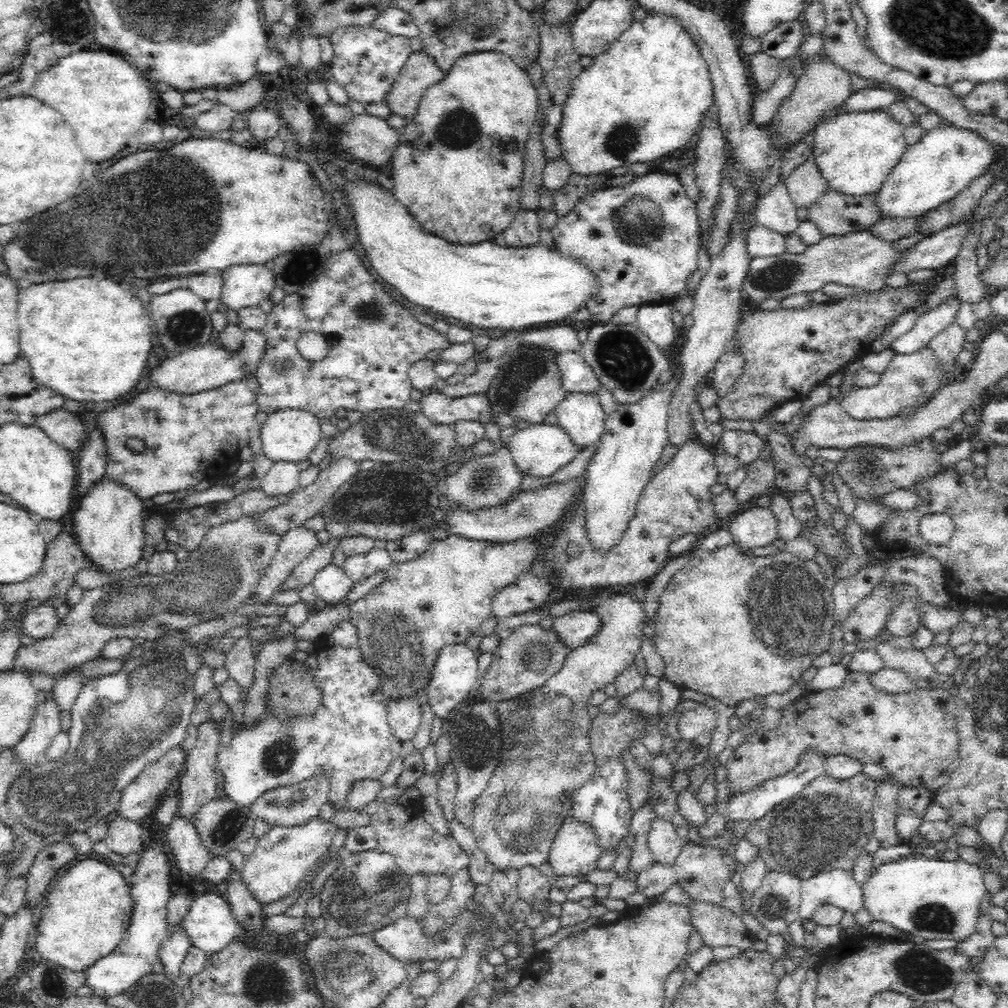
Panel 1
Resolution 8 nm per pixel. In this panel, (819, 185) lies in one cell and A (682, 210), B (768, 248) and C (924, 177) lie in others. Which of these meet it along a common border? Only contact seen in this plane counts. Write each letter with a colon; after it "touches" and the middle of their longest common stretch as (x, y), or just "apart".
A: apart
B: apart
C: apart

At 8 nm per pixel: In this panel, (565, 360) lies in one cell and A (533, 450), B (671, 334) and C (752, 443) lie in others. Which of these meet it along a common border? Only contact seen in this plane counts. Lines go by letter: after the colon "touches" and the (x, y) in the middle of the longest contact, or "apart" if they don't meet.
A: apart
B: apart
C: apart

